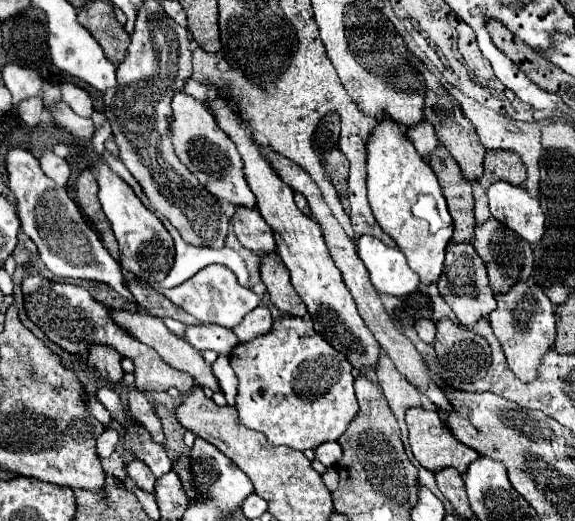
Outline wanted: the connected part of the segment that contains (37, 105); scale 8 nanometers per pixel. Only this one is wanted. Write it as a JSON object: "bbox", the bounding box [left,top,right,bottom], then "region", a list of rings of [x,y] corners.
{"bbox":[17,97,44,127],"region":[[[34,97],[19,103],[17,115],[27,125],[35,127],[41,122],[44,106],[41,98]]]}

